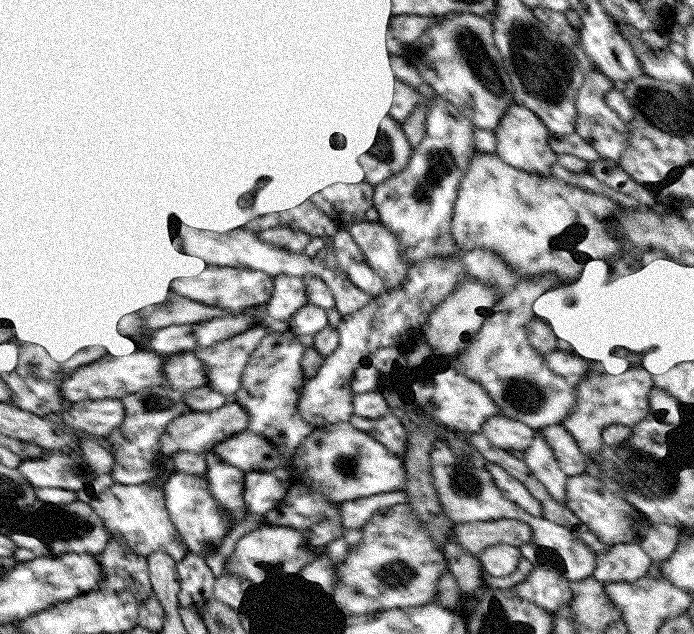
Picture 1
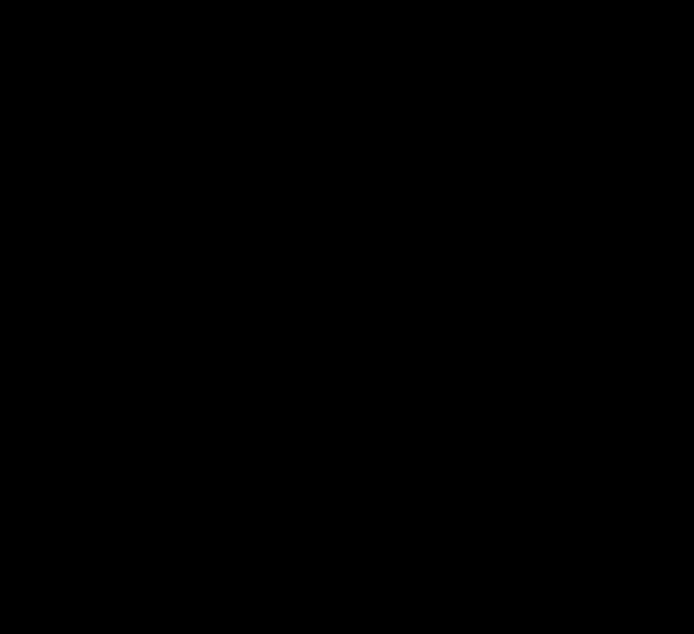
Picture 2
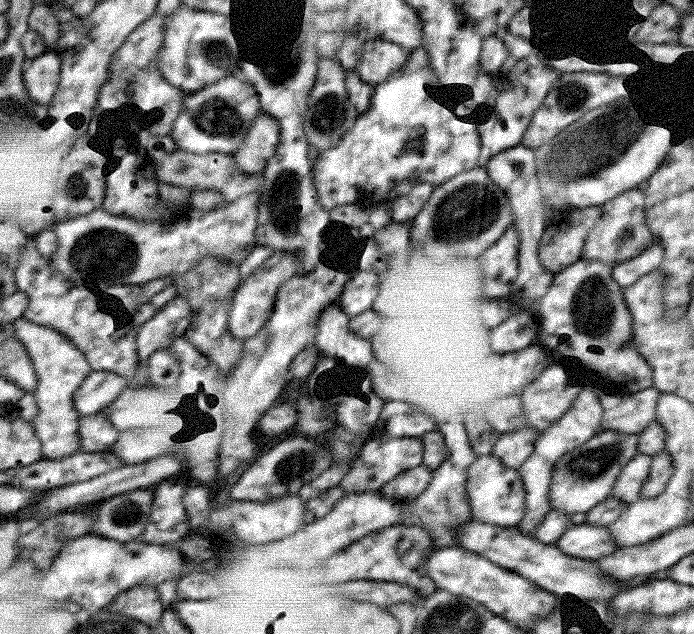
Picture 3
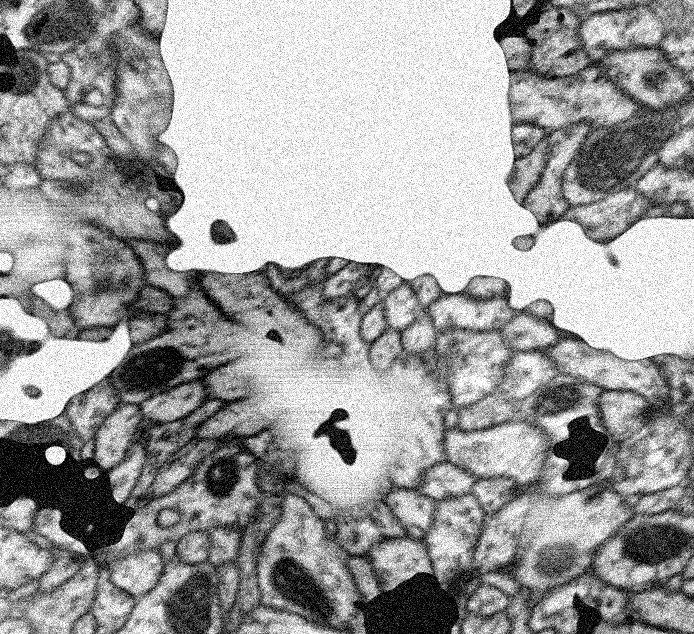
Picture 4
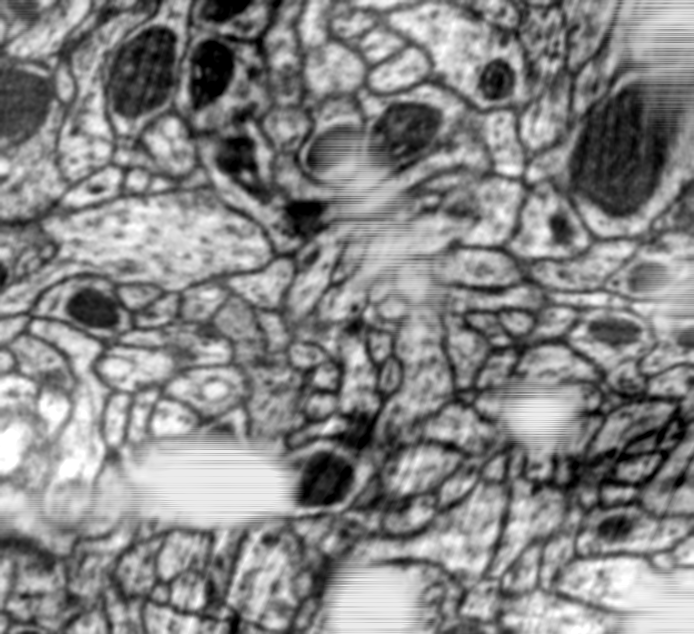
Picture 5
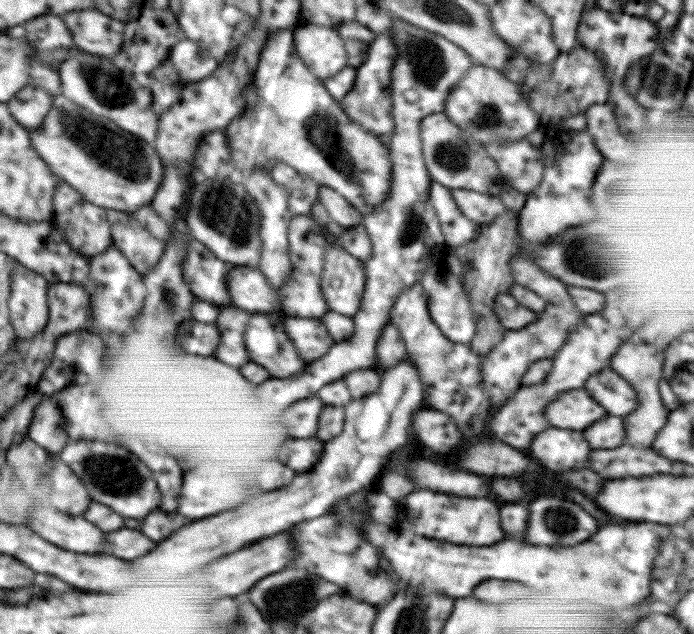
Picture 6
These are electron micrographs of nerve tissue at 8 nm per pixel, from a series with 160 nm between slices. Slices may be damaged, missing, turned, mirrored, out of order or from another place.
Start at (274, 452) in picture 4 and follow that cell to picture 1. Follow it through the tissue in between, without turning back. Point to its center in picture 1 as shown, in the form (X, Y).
(391, 433)

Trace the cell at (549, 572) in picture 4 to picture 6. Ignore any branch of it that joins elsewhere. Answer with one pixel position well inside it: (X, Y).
(208, 490)

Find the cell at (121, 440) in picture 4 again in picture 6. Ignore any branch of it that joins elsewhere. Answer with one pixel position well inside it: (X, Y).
(609, 434)

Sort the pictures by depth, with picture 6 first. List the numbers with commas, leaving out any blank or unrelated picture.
6, 3, 5, 1, 4

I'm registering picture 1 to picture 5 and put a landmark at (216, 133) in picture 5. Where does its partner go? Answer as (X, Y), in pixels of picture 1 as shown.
(476, 104)

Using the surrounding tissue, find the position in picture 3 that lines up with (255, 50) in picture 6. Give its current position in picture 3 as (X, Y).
(438, 50)

